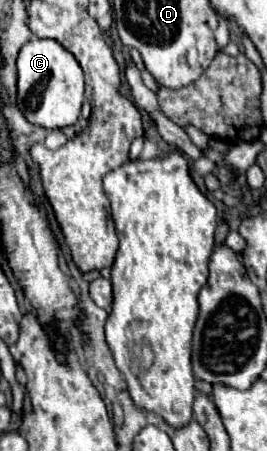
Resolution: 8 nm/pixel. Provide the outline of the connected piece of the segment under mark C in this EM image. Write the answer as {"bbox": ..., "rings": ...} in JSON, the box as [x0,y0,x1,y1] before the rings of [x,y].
{"bbox":[17,37,85,129],"rings":[[[33,37],[19,51],[17,71],[19,107],[29,123],[47,129],[61,129],[73,125],[79,119],[81,105],[85,101],[85,75],[77,59],[59,41]]]}

